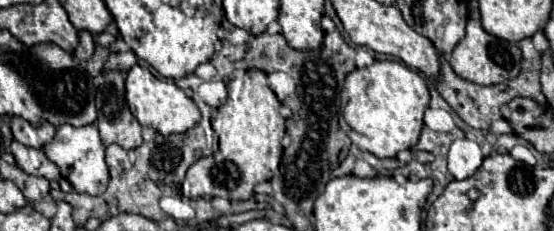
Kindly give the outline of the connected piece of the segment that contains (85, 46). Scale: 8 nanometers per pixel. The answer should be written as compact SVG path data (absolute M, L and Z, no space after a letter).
M80 32L80 46L76 50L78 60L90 60L94 54L94 40L88 32Z

